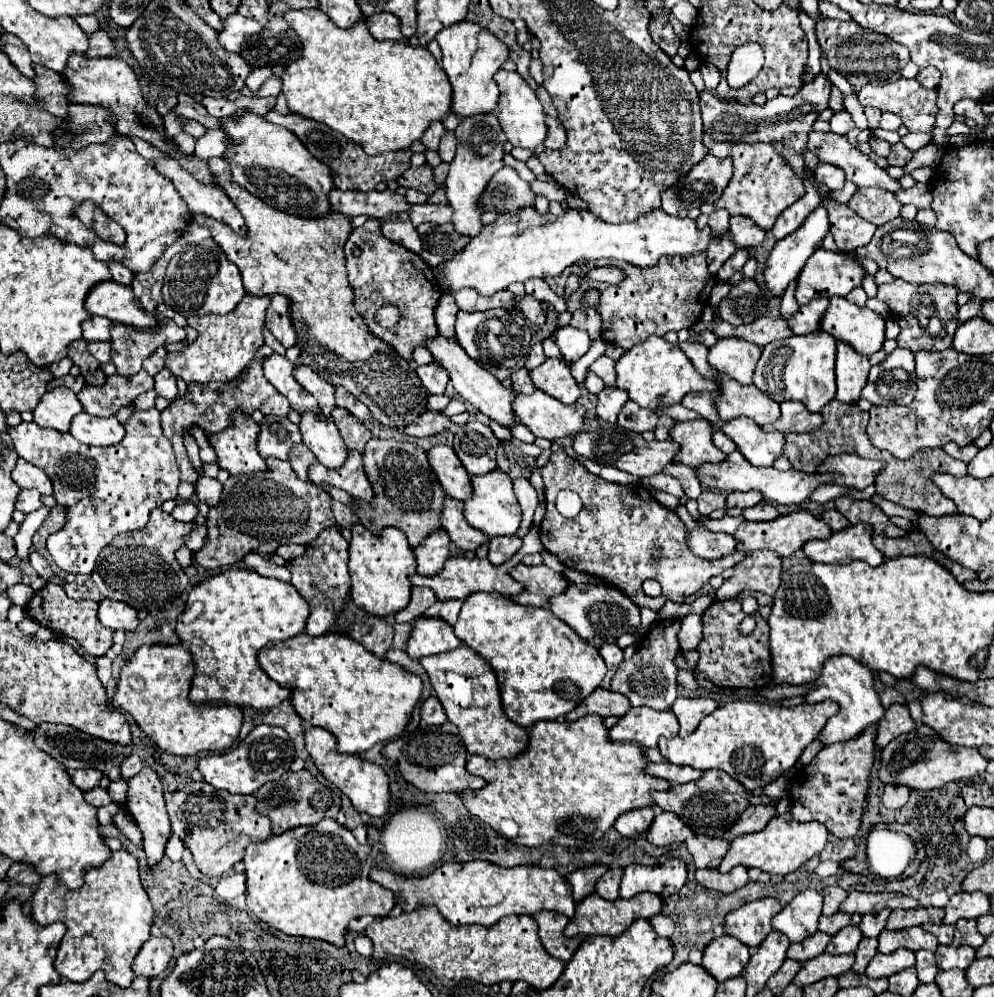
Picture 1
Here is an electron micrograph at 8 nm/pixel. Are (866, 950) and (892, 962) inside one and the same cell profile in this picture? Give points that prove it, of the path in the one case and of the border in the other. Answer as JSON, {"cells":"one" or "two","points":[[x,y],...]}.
{"cells":"two","points":[[865,974],[867,965],[869,965],[871,959],[873,959],[873,957],[878,952]]}

